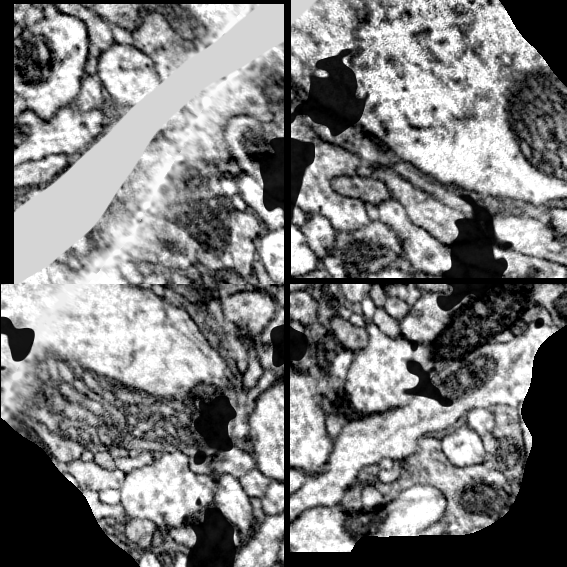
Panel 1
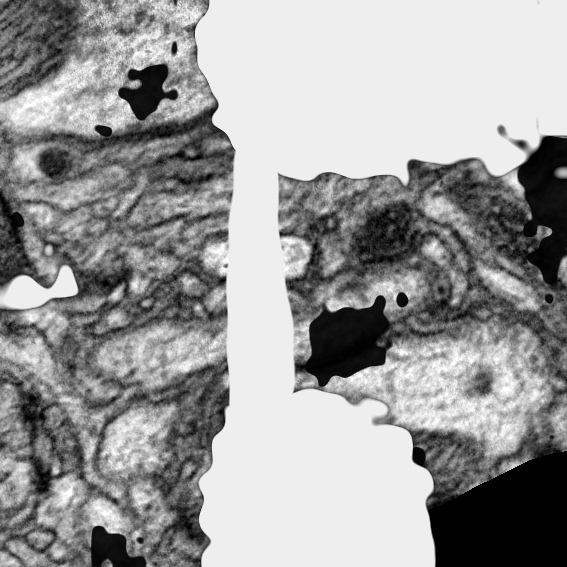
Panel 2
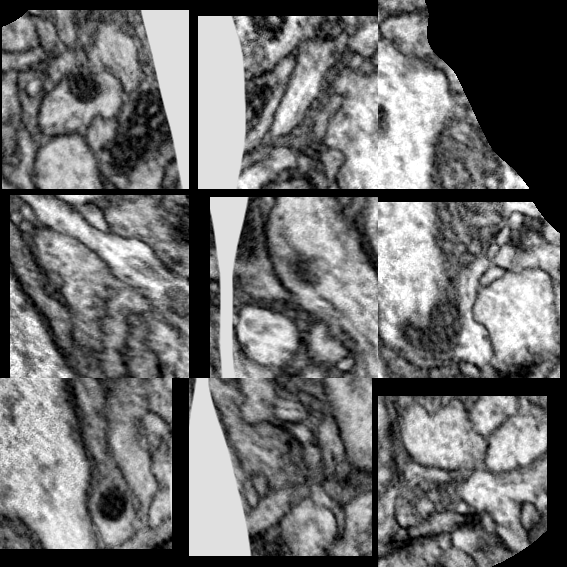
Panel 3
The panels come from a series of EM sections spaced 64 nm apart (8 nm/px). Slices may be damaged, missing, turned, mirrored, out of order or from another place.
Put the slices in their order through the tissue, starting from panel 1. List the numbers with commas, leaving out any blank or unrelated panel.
1, 2, 3

